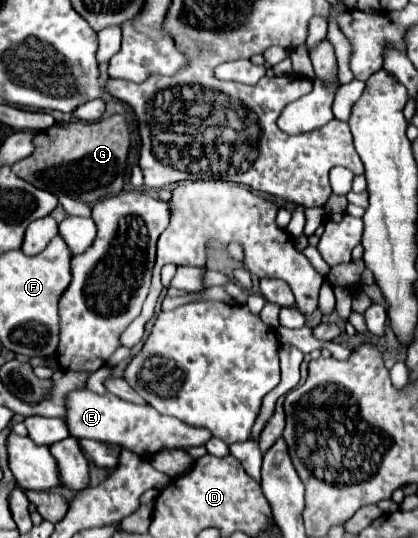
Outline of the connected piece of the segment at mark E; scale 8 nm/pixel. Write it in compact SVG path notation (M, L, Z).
M74 390L66 396L66 424L70 430L70 436L74 438L92 438L100 442L120 444L128 448L130 452L150 458L150 454L156 454L164 448L190 448L190 446L204 446L212 434L204 428L192 428L184 422L178 422L176 418L158 414L152 406L134 406L132 402L126 402L114 394L98 396L90 390Z

